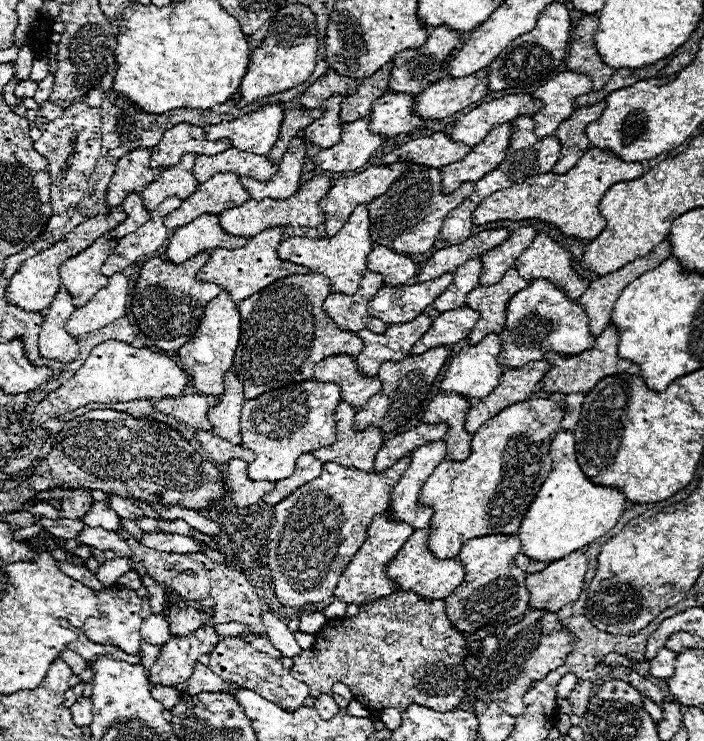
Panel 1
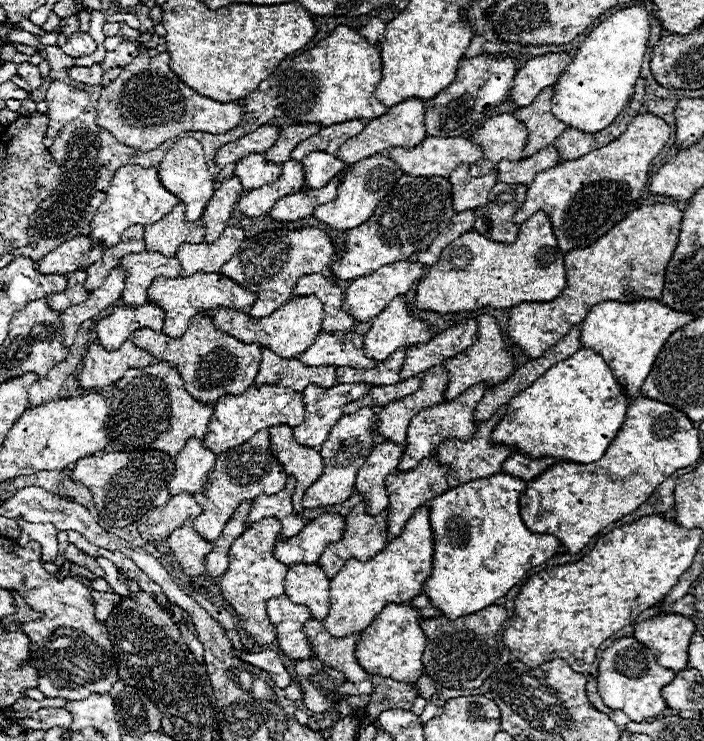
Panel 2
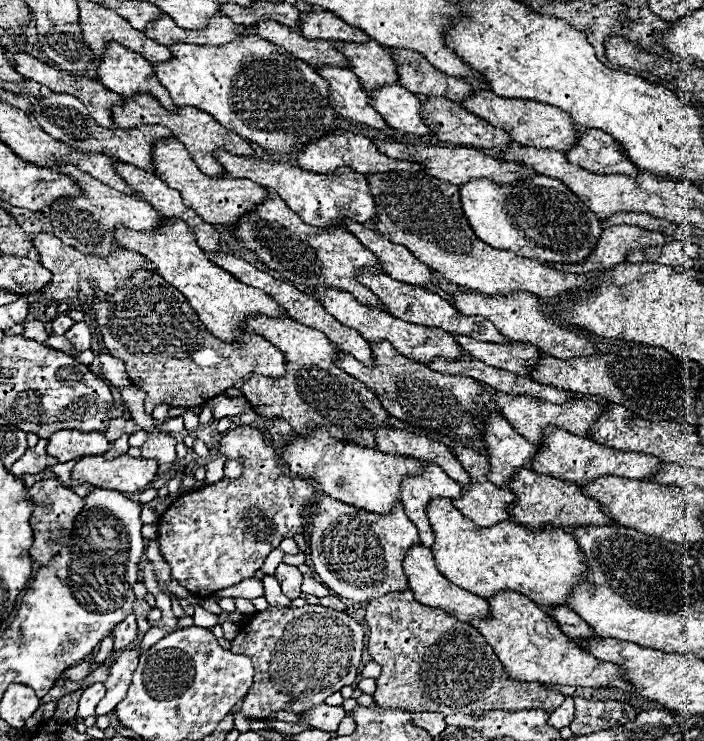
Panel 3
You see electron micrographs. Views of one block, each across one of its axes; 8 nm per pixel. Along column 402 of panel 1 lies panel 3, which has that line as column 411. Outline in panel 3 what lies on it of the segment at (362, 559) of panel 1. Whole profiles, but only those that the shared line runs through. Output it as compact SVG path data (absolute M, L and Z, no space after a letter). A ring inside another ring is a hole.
M320 494L304 516L310 524L310 560L314 572L332 592L354 602L368 602L390 592L408 590L402 560L410 546L420 544L420 538L400 502L392 506L390 514L380 516Z

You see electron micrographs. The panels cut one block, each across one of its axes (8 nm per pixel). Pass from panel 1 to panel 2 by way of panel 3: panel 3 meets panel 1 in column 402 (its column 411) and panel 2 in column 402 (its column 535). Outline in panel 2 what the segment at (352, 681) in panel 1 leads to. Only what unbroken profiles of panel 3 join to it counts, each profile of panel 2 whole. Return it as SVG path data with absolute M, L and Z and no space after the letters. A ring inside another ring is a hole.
M372 676L370 680L374 690L370 694L370 702L366 704L368 720L378 718L380 712L390 708L412 708L414 698L418 696L418 690L412 684L396 682L392 678L382 676Z

